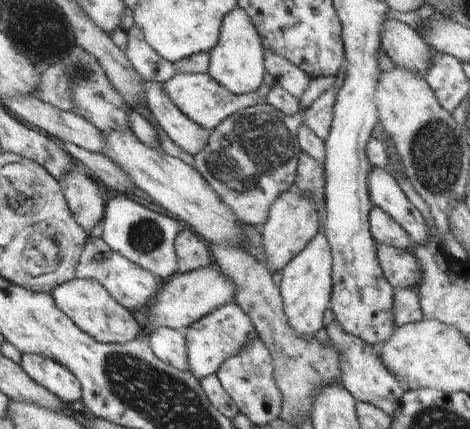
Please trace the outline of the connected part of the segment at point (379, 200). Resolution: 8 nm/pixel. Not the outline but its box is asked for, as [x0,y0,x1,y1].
[368,167,428,244]

